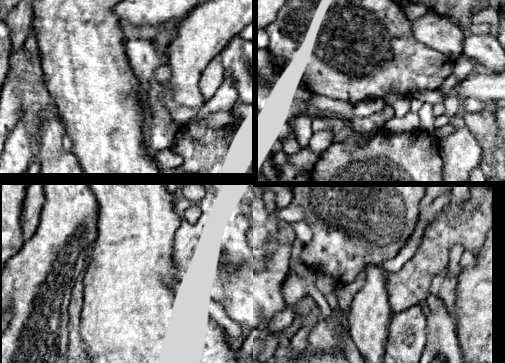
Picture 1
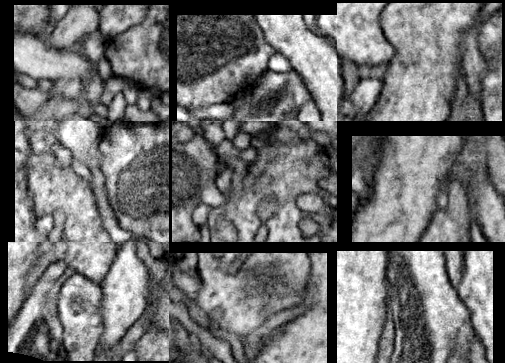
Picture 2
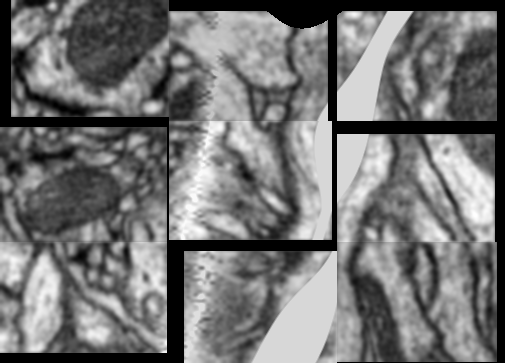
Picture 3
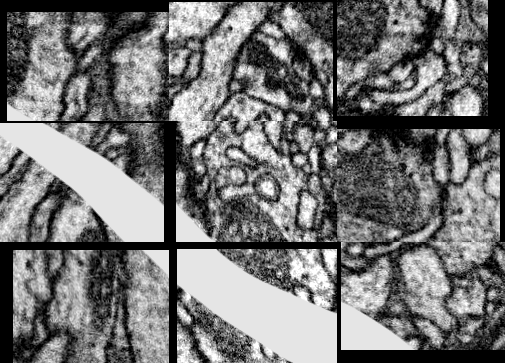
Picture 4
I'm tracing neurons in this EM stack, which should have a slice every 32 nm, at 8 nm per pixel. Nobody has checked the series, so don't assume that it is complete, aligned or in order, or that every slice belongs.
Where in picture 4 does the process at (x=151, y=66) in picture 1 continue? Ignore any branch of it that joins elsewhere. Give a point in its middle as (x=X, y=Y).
(x=175, y=62)

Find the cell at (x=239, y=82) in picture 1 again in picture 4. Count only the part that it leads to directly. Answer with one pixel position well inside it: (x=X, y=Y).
(x=267, y=69)

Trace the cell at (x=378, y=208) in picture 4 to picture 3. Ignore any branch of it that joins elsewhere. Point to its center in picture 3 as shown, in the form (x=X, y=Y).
(x=65, y=209)

